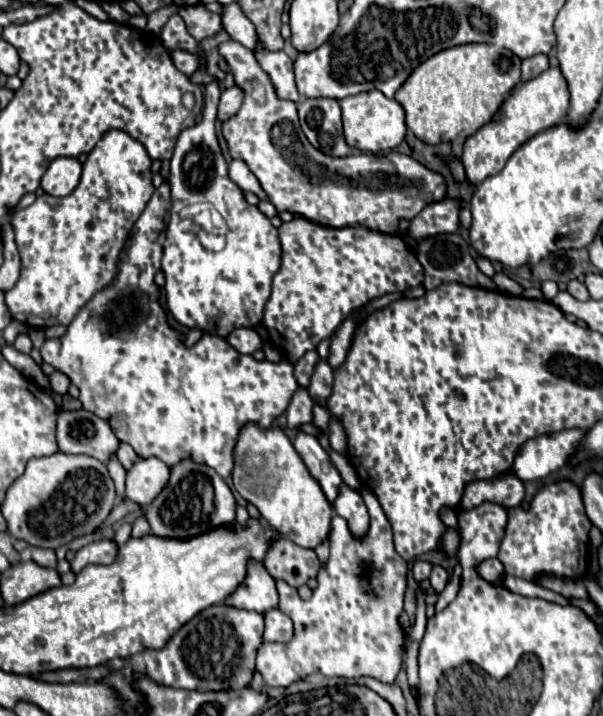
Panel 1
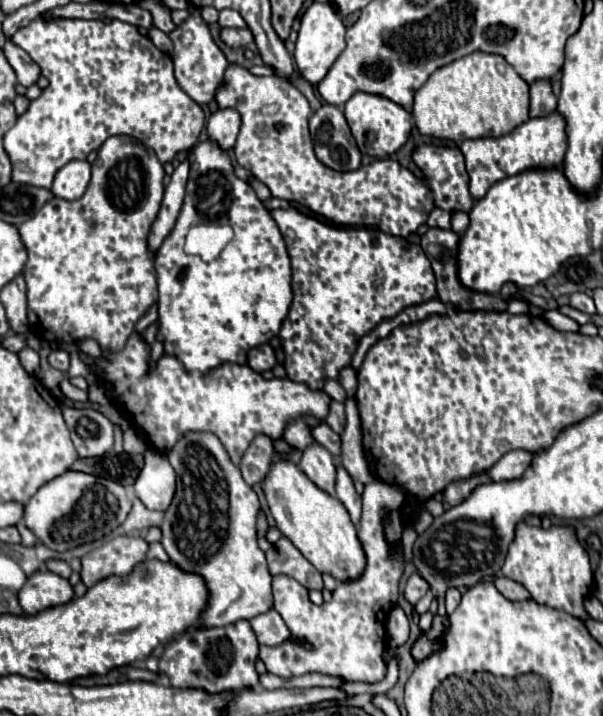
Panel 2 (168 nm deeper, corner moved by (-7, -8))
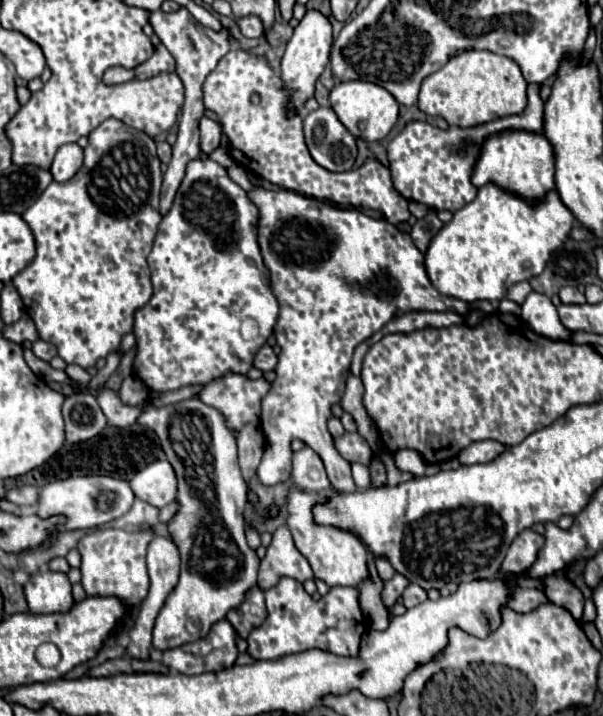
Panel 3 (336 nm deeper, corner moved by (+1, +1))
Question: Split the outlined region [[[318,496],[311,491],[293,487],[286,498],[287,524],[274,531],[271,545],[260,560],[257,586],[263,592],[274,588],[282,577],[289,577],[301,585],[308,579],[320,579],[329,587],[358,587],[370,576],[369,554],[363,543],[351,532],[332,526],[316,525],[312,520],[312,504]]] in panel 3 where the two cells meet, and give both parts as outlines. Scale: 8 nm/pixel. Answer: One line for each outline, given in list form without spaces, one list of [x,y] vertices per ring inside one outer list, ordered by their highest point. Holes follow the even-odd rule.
[[[293,487],[286,498],[287,524],[298,551],[307,558],[314,574],[314,579],[320,579],[329,587],[358,587],[370,576],[368,567],[369,554],[363,543],[351,532],[332,526],[316,525],[312,520],[312,504],[318,496],[311,491]]]
[[[281,525],[273,533],[271,545],[266,549],[266,555],[260,560],[257,586],[263,592],[274,588],[282,577],[289,577],[301,585],[314,574],[309,561],[297,547],[288,525]]]

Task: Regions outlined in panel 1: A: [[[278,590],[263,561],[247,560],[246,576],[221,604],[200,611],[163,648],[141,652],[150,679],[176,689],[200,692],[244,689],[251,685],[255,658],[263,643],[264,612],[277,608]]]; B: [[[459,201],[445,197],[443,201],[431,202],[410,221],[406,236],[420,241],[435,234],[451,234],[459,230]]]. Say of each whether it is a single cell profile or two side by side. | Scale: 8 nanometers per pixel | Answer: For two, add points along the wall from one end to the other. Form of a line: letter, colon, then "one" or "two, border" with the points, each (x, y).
A: two, border (222, 603), (257, 611), (262, 615)
B: one

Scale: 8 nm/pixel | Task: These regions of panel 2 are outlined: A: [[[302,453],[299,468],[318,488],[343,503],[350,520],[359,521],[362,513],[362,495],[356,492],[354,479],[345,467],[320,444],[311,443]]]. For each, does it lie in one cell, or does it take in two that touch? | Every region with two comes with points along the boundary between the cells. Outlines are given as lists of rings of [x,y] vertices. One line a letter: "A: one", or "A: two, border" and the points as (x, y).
A: two, border (337, 461), (335, 463), (336, 496)

